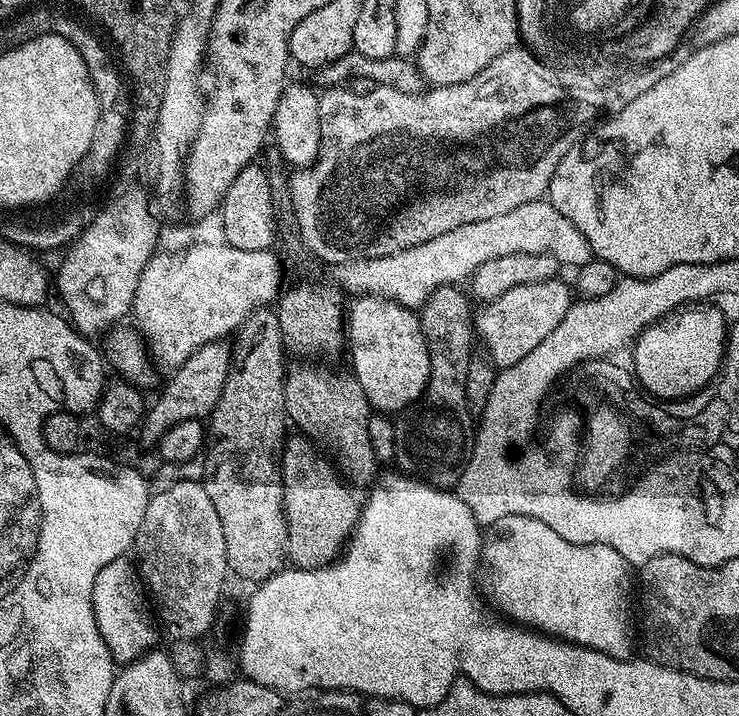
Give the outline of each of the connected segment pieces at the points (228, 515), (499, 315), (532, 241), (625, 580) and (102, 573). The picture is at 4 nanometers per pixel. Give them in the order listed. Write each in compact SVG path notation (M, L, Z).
M271 307L260 308L256 312L251 312L244 319L244 323L240 325L235 333L234 339L236 344L231 345L232 365L228 371L226 378L226 386L222 386L222 398L218 398L218 402L214 406L210 417L210 423L206 428L206 451L203 453L204 476L202 483L206 494L210 494L210 502L214 502L214 510L218 513L218 522L222 522L222 538L226 538L226 558L228 566L233 577L241 576L244 580L252 580L251 582L259 582L270 578L286 564L286 520L284 518L284 483L282 482L282 474L280 473L280 458L284 450L284 442L286 439L286 431L284 432L284 424L286 425L286 413L284 410L284 377L286 375L286 363L284 364L284 356L286 357L286 349L284 347L284 335L282 334L282 326L278 322L275 311Z
M553 278L546 282L530 282L526 286L514 286L514 290L506 290L502 298L487 301L484 308L475 313L474 332L482 343L488 347L486 356L497 369L514 366L514 362L522 362L542 338L555 330L558 322L566 318L570 306L574 302L574 292L560 281Z
M541 198L534 202L526 202L526 206L517 206L515 210L510 210L507 214L497 214L494 218L486 218L483 222L468 222L466 226L460 226L458 230L450 230L438 238L432 238L430 242L412 246L410 250L400 250L398 254L331 265L330 272L336 287L349 297L381 296L407 308L419 310L430 298L430 294L434 294L434 290L447 284L459 285L467 281L474 274L474 270L482 266L482 262L490 262L490 258L503 258L505 254L550 254L550 258L554 258L565 269L572 268L572 270L579 270L582 265L594 258L590 242L586 242L586 236L582 234L582 230L578 230L578 226L574 226L570 218L558 214L558 210L554 210L554 206L548 203L547 199Z
M511 516L510 518L498 518L494 523L487 525L480 541L480 562L478 565L478 588L485 601L501 617L515 622L523 627L543 632L545 636L555 636L557 640L567 640L569 644L583 644L585 648L593 648L607 656L613 656L616 660L626 660L633 655L632 652L632 620L628 617L628 595L634 592L634 572L631 572L630 561L622 558L618 550L601 544L576 544L569 537L560 537L549 526L548 521L538 522L536 518L525 516Z
M120 557L98 572L91 602L94 603L99 633L117 663L132 663L157 645L156 620L139 569L131 559Z

